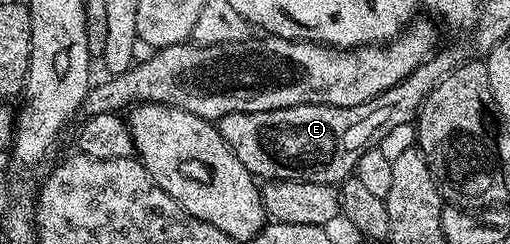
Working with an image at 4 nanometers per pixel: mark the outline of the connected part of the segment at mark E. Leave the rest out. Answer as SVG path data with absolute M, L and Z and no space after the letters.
M443 48L417 66L403 84L358 106L288 104L284 108L269 106L264 112L228 112L218 121L220 137L248 173L261 181L301 180L339 185L355 173L358 158L362 158L378 134L413 123L433 86L465 63L462 49Z

